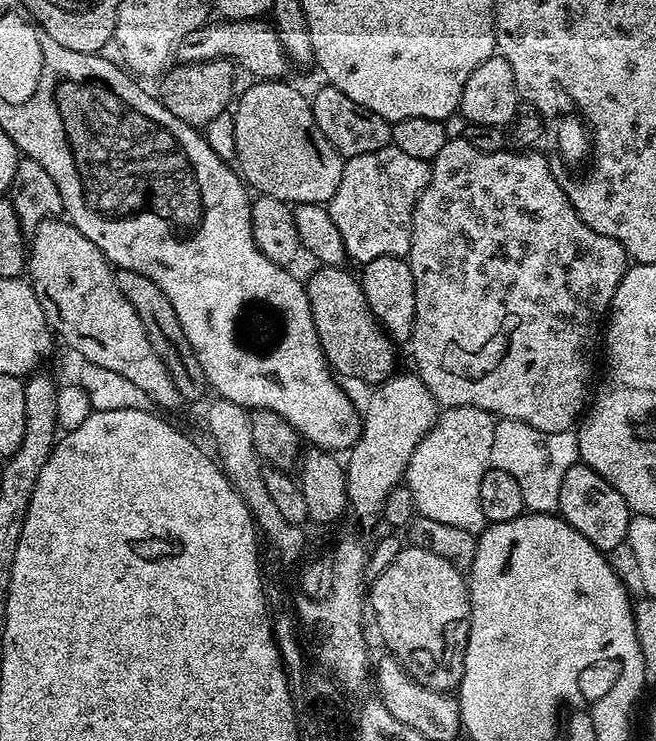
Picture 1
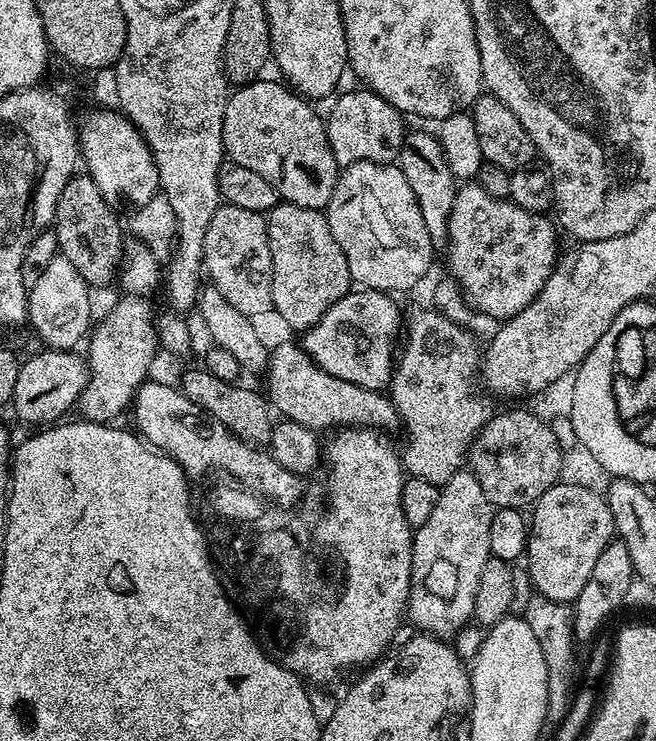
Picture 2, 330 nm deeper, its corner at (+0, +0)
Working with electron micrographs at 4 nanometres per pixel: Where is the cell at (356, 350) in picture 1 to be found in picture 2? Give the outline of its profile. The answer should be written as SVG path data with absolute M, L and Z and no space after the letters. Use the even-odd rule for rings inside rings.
M281 202L270 209L266 219L272 255L272 307L275 315L280 315L292 328L313 328L322 314L326 314L326 310L330 310L330 306L334 306L334 302L342 299L353 287L346 254L342 254L342 246L338 246L334 234L330 234L330 222L321 209Z

